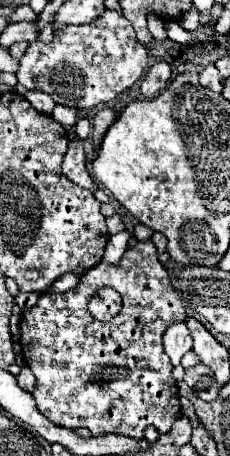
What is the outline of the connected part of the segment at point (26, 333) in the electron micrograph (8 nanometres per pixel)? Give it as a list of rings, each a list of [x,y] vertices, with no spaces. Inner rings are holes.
[[[139,241],[135,247],[127,249],[115,265],[99,263],[97,267],[91,267],[83,273],[79,285],[65,293],[42,294],[35,307],[23,311],[19,323],[21,353],[27,367],[37,377],[33,397],[39,411],[59,427],[87,427],[93,435],[115,433],[141,439],[149,425],[159,433],[167,433],[175,419],[181,417],[181,405],[177,381],[171,375],[173,365],[163,351],[161,335],[169,325],[185,319],[187,313],[181,295],[171,285],[167,269],[157,259],[157,247],[153,241]],[[103,287],[113,287],[123,297],[121,311],[107,323],[97,321],[89,313],[91,297]]]

